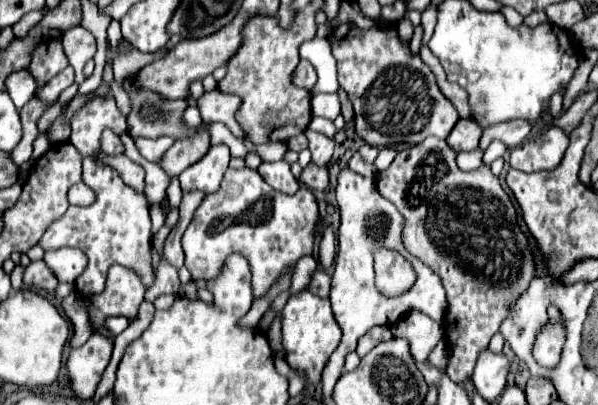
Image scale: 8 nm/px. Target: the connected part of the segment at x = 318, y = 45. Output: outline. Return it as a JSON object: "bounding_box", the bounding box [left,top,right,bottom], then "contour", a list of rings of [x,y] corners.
{"bounding_box":[300,38,338,94],"contour":[[[314,38],[314,40],[304,42],[300,46],[300,58],[308,58],[318,72],[318,82],[312,88],[312,94],[338,90],[336,58],[332,56],[332,48],[328,48],[328,42],[322,42],[322,38]]]}

